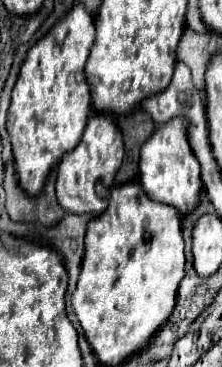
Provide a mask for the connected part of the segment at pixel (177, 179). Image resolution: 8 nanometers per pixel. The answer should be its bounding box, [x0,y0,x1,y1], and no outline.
[139,119,203,215]

